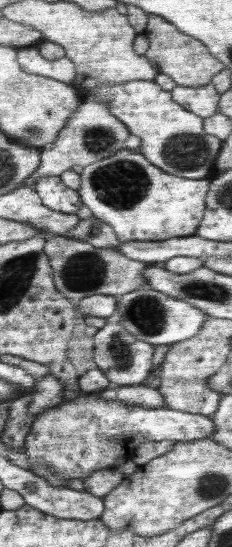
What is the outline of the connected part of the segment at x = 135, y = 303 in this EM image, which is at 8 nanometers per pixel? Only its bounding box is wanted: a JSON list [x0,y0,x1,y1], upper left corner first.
[106,287,209,346]

